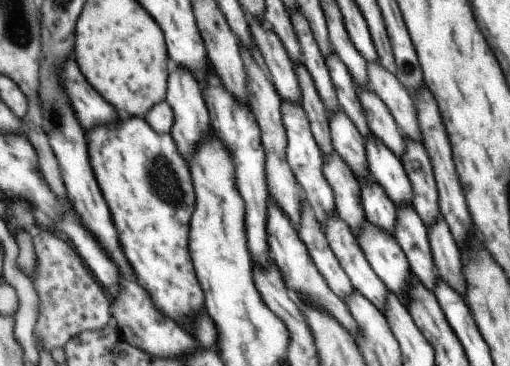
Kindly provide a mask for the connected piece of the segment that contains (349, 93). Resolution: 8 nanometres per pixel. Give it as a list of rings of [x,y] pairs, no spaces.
[[[333,50],[324,58],[336,99],[345,116],[355,125],[359,134],[365,138],[371,134],[364,117],[352,76]]]

